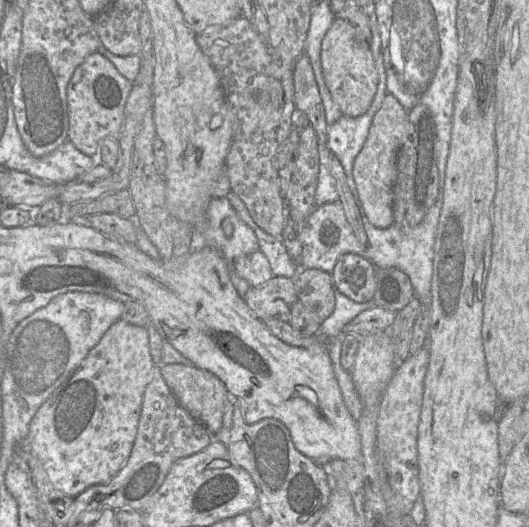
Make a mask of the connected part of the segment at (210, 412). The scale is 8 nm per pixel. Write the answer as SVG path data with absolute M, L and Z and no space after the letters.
M162 365L161 373L166 385L173 392L180 405L192 417L200 421L215 439L215 436L222 430L225 404L230 395L222 381L214 374L194 365Z

